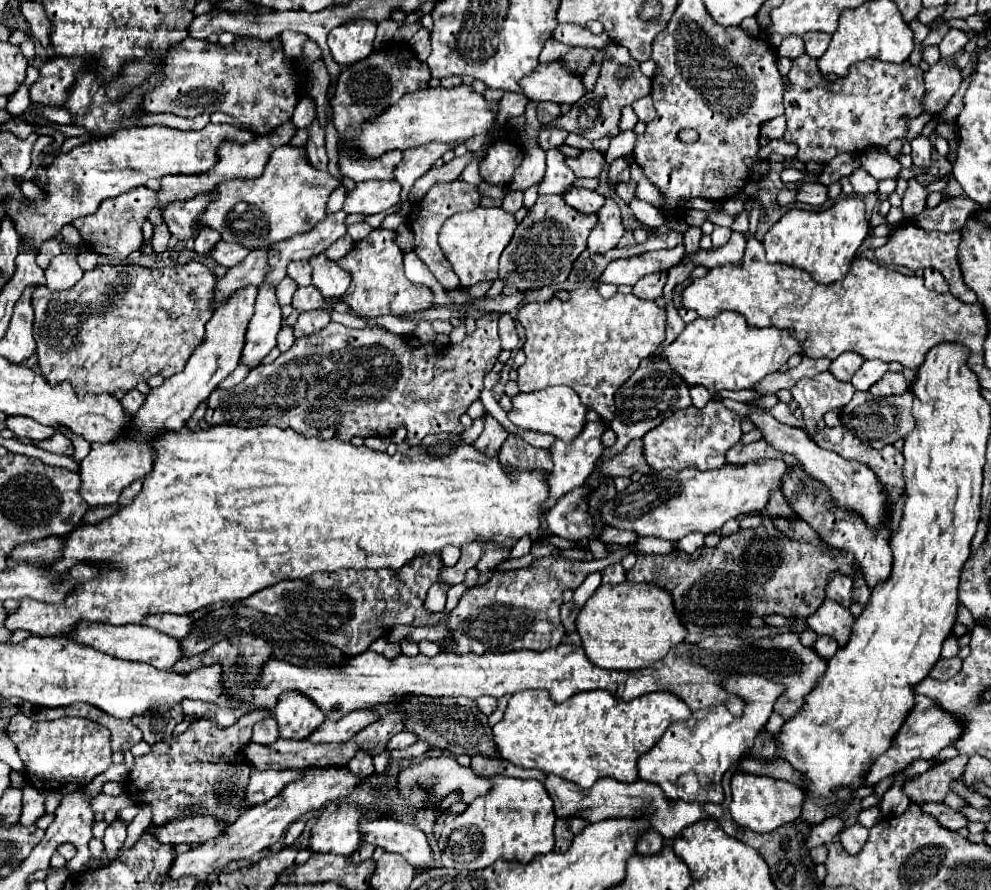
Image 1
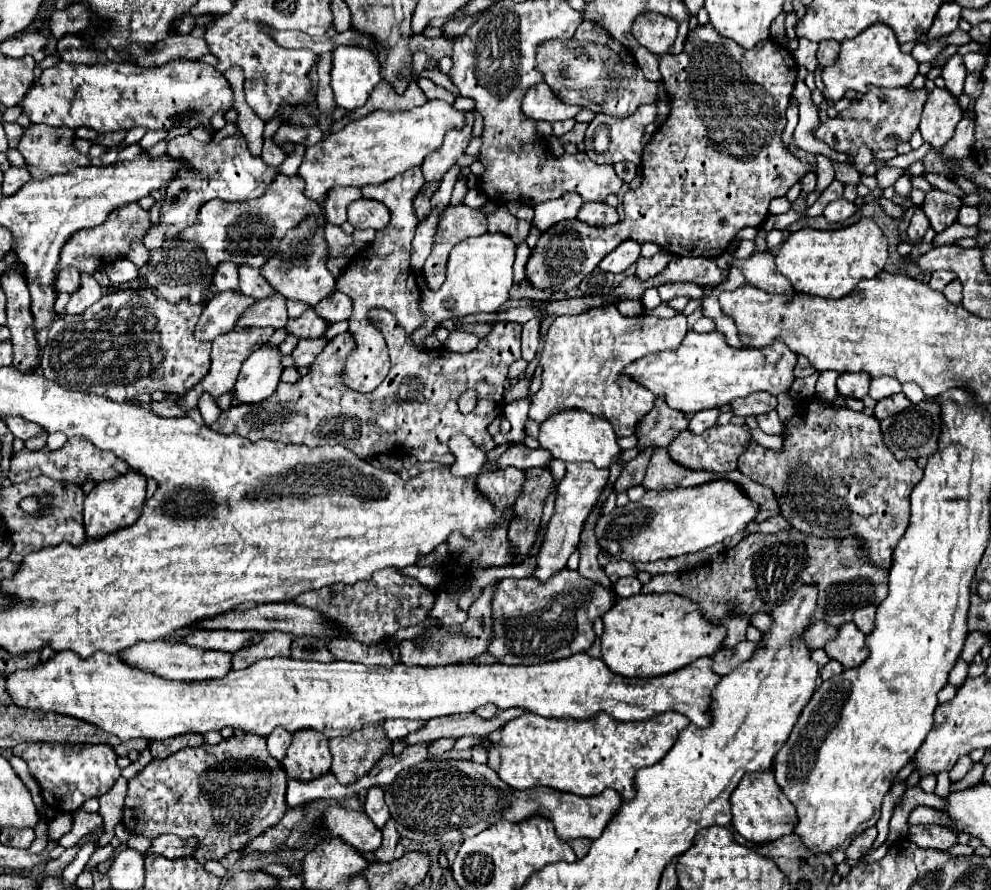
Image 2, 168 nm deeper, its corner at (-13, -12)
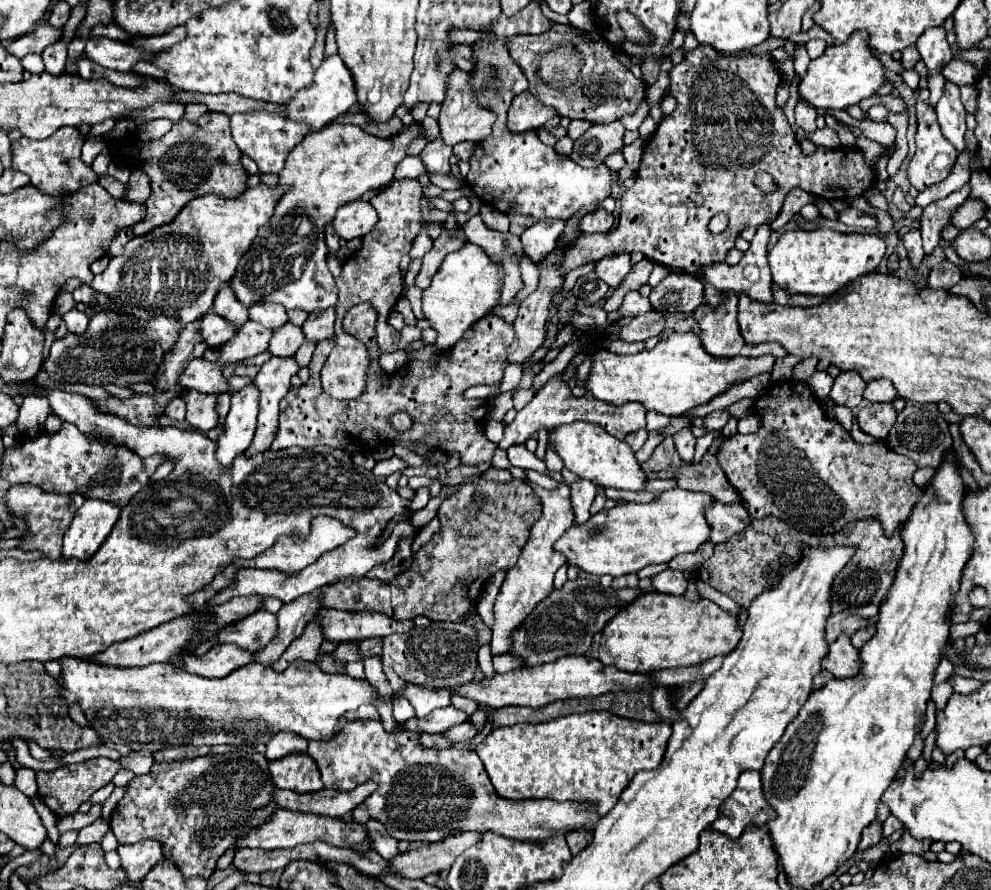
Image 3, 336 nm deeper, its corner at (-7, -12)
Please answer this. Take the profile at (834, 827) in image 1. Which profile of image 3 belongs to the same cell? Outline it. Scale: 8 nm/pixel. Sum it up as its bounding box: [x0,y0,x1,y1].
[859,819,883,851]

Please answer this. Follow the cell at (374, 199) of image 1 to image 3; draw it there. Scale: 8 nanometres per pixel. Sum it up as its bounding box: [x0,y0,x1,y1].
[333,199,377,241]

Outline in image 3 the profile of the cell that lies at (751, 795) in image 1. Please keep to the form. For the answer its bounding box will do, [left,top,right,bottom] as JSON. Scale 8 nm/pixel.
[711,771,773,839]

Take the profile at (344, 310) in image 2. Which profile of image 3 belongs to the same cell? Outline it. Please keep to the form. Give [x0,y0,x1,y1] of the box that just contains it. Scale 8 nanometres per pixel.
[303,307,335,343]

